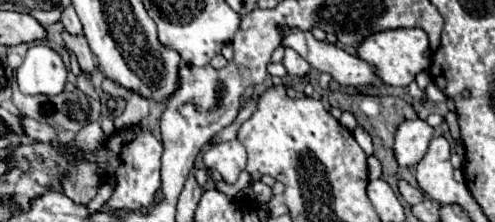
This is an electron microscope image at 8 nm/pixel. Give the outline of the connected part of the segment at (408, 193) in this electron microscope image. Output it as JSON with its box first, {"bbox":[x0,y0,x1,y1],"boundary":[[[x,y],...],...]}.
{"bbox":[400,181,424,205],"boundary":[[[400,181],[400,191],[402,191],[404,199],[406,199],[408,203],[412,203],[412,205],[424,199],[424,193],[422,193],[420,189],[414,189],[414,187],[410,187],[406,181]]]}

